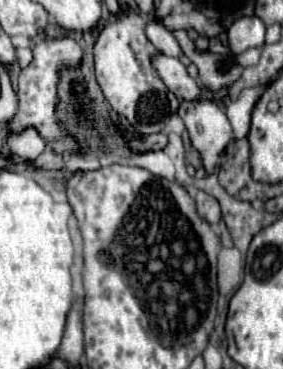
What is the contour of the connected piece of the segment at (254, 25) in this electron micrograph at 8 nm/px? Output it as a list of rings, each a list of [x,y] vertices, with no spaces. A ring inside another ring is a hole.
[[[241,17],[231,25],[231,29],[227,31],[227,37],[229,37],[231,51],[239,55],[249,47],[263,45],[265,23],[261,23],[261,19],[257,17]]]

